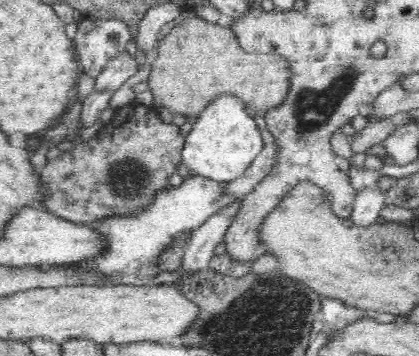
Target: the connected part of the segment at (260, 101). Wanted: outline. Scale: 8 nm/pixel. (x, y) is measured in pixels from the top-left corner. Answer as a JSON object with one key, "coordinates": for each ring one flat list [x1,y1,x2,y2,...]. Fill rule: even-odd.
{"coordinates":[[200,16,187,18,161,37,157,51,147,79,153,96,152,106,157,111,163,106,174,115,197,116,215,96,233,94,245,102,249,116,263,117,269,108,284,101,290,89,290,65,274,53,243,50,238,35,225,23,213,24]]}

